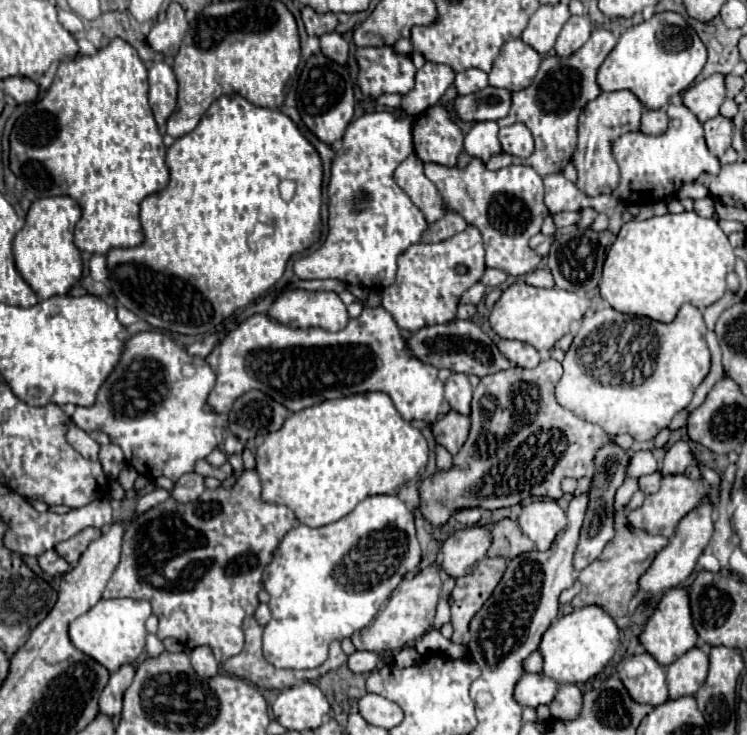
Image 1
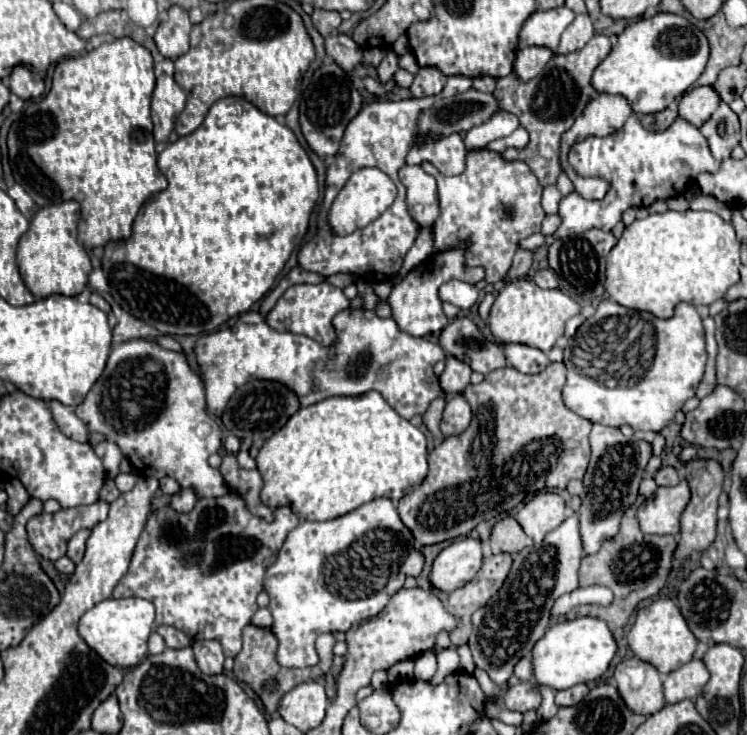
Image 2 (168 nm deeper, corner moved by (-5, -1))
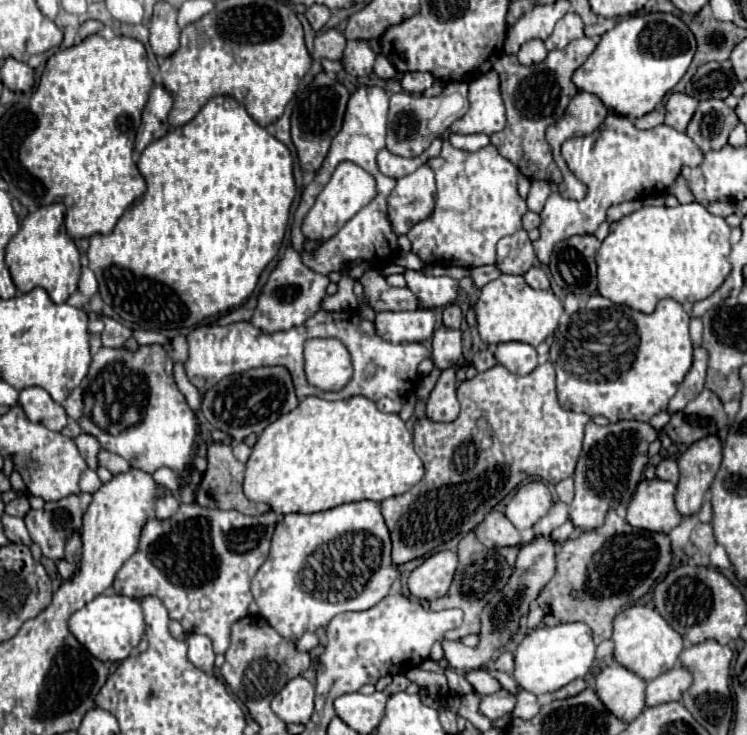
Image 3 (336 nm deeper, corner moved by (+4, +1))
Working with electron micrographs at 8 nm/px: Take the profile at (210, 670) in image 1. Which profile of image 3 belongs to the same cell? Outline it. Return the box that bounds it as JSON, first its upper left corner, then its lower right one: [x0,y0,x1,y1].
[187,633,215,673]

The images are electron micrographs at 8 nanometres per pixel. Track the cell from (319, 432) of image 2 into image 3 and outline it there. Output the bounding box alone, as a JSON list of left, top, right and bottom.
[243,395,425,515]

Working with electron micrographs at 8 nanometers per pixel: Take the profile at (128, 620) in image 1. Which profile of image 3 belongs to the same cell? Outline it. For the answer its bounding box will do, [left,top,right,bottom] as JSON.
[69,595,145,661]

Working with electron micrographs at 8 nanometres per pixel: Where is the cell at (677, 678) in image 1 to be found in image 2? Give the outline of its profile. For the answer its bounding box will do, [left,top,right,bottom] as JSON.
[664,659,710,703]

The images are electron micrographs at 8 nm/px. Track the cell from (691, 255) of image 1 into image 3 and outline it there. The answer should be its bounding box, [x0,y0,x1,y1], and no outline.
[597,203,731,313]

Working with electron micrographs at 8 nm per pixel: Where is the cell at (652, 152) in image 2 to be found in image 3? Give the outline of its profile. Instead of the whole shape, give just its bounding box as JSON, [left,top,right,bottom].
[533,113,703,265]

